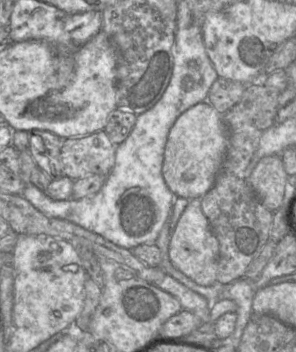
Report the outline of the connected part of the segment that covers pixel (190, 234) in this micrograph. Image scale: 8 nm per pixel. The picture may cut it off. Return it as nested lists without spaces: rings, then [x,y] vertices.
[[[201,198],[188,199],[169,244],[172,265],[200,286],[211,286],[217,279],[219,243],[201,207]]]

